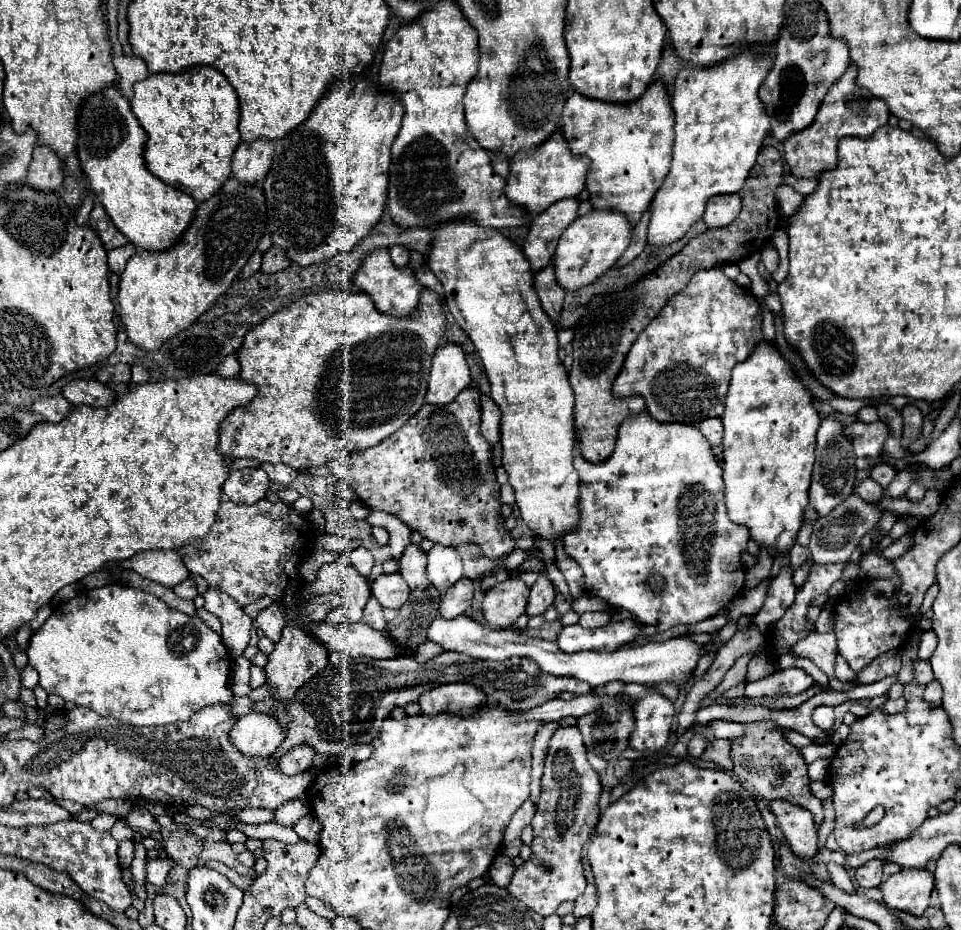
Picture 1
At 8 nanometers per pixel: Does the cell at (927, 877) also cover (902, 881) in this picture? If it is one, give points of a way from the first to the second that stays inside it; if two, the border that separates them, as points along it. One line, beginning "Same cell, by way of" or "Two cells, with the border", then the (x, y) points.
Same cell, by way of (915, 882)

